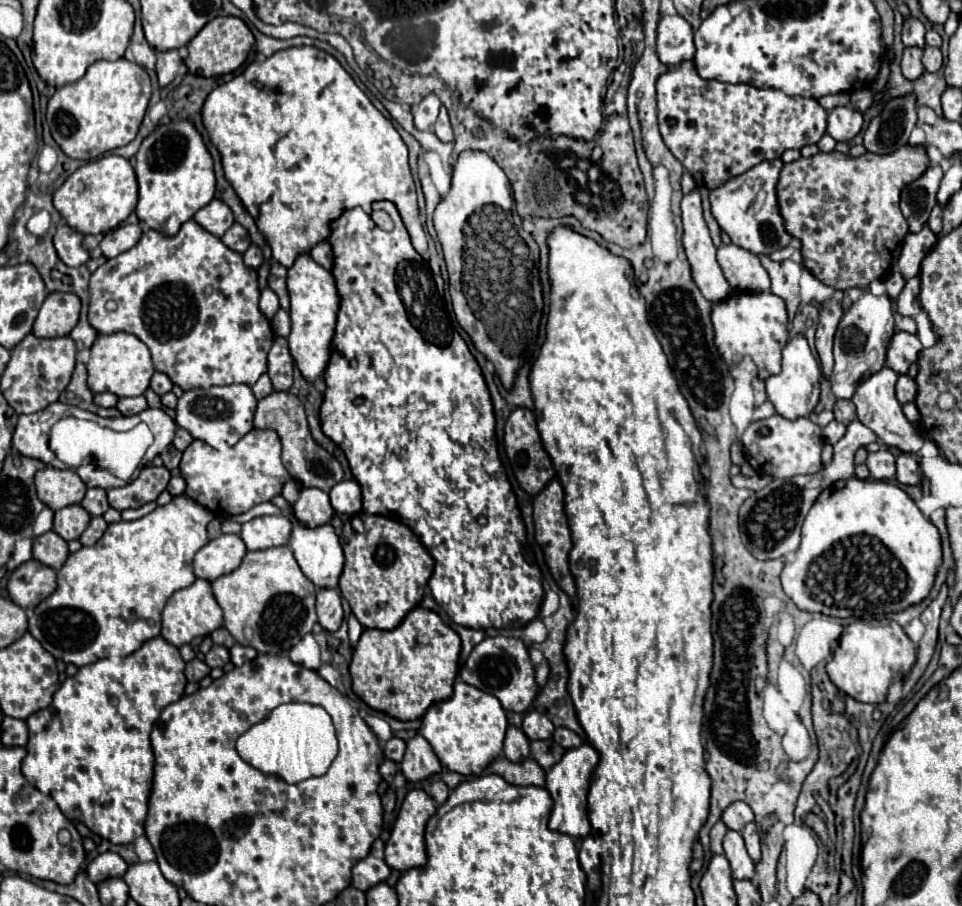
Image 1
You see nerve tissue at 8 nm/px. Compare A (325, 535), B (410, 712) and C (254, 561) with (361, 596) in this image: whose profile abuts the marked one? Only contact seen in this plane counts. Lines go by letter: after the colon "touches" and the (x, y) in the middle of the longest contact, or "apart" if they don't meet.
A: touches (343, 560)
B: touches (397, 625)
C: apart

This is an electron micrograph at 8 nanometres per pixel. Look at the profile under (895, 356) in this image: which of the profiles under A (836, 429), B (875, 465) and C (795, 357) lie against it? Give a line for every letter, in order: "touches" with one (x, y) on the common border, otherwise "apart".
A: apart
B: apart
C: apart

